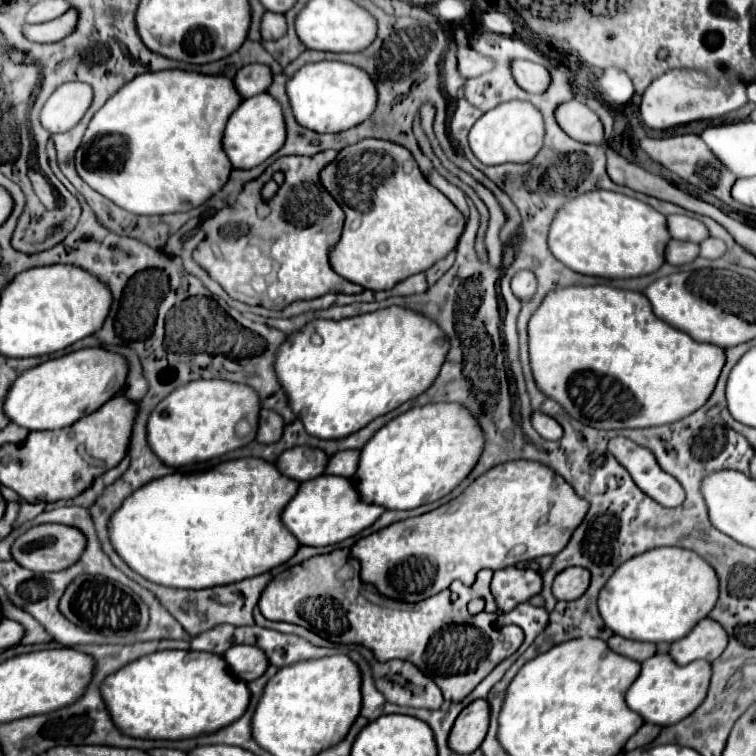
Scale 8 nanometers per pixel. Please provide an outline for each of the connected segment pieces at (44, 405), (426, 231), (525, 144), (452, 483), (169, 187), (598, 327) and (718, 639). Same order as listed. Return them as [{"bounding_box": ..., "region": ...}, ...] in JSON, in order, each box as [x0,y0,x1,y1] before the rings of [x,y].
[{"bounding_box":[4,348,128,430],"region":[[[84,348],[70,352],[18,376],[4,402],[4,412],[14,424],[28,430],[56,430],[72,426],[114,398],[124,388],[126,376],[128,362],[120,354],[108,352],[104,348]]]},{"bounding_box":[320,138,466,292],"region":[[[366,138],[354,146],[340,150],[338,162],[328,164],[320,174],[320,180],[346,212],[342,238],[330,252],[330,264],[336,274],[354,284],[360,284],[362,288],[374,292],[390,290],[400,280],[418,272],[426,272],[432,264],[436,264],[456,248],[464,232],[466,218],[462,216],[462,212],[422,176],[410,150],[404,150],[394,142]]]},{"bounding_box":[468,100,544,166],"region":[[[524,100],[504,102],[488,110],[472,126],[468,140],[470,140],[470,148],[474,156],[486,166],[496,166],[504,162],[524,164],[524,162],[530,162],[544,146],[544,120],[540,110],[532,106],[530,102],[524,102]]]},{"bounding_box":[352,404,484,510],"region":[[[426,404],[422,408],[412,408],[400,414],[372,436],[372,440],[362,448],[360,464],[352,480],[354,484],[358,484],[362,500],[386,506],[388,510],[410,510],[428,502],[436,502],[446,494],[450,494],[478,464],[482,450],[484,450],[484,432],[466,406]]]},{"bounding_box":[76,70,242,216],"region":[[[186,70],[140,74],[94,114],[76,152],[76,170],[96,192],[132,214],[162,216],[198,208],[228,182],[232,164],[222,148],[222,134],[228,116],[240,102],[242,96],[226,76],[204,76]]]},{"bounding_box":[528,286,726,430],"region":[[[572,286],[550,292],[530,318],[528,336],[538,388],[562,404],[572,418],[598,430],[662,426],[690,416],[708,402],[726,362],[724,348],[696,342],[656,318],[644,294],[610,286]]]},{"bounding_box":[670,618,728,664],"region":[[[712,618],[700,620],[694,630],[682,640],[674,642],[670,648],[670,656],[678,664],[690,664],[692,660],[716,660],[724,648],[728,646],[726,630]]]}]

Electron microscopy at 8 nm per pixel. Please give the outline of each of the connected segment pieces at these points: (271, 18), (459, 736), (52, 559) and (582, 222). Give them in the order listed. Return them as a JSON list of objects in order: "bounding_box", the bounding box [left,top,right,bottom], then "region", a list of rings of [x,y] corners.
[{"bounding_box":[262,12,286,40],"region":[[[266,12],[262,18],[262,40],[278,40],[286,34],[286,18],[284,14]]]},{"bounding_box":[450,700,490,754],"region":[[[476,700],[466,706],[450,732],[450,748],[458,754],[468,754],[480,748],[490,726],[490,704],[488,700]]]},{"bounding_box":[12,524,86,572],"region":[[[40,524],[40,526],[30,528],[26,534],[22,534],[14,542],[12,556],[18,564],[22,564],[28,570],[58,572],[58,570],[66,570],[72,564],[76,564],[84,548],[86,548],[86,536],[78,528],[64,526],[64,524]]]},{"bounding_box":[548,190,670,278],"region":[[[596,190],[572,198],[568,204],[564,204],[558,210],[548,234],[548,246],[552,254],[564,266],[568,266],[578,274],[600,276],[600,278],[636,278],[656,272],[664,264],[664,250],[668,242],[670,242],[670,234],[664,214],[660,214],[658,210],[636,198],[608,190]]]}]

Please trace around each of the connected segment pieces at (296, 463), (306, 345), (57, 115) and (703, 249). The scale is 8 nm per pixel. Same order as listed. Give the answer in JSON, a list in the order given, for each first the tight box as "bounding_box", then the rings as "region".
[{"bounding_box":[276,446,330,482],"region":[[[296,446],[296,448],[290,448],[288,452],[282,452],[276,466],[288,478],[304,482],[304,480],[312,480],[316,476],[322,476],[328,460],[330,458],[320,448]]]},{"bounding_box":[276,306,450,440],"region":[[[390,306],[338,322],[316,320],[290,334],[276,354],[276,376],[306,432],[322,440],[334,440],[358,432],[374,418],[384,416],[400,404],[426,392],[444,364],[448,348],[450,340],[440,328],[436,328],[434,320],[410,308]]]},{"bounding_box":[40,82,92,134],"region":[[[84,82],[62,84],[42,108],[40,120],[44,128],[48,128],[52,134],[68,132],[82,120],[82,116],[92,104],[92,98],[92,86]]]},{"bounding_box":[700,238,726,260],"region":[[[708,238],[704,240],[704,244],[700,244],[700,256],[708,258],[708,260],[716,260],[720,256],[724,256],[726,252],[726,244],[718,238]]]}]

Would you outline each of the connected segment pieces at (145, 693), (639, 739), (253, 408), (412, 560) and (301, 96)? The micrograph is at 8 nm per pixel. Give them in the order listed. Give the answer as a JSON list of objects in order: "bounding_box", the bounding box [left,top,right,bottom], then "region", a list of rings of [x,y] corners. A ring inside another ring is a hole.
[{"bounding_box":[102,650,250,740],"region":[[[164,650],[130,662],[102,682],[102,696],[118,730],[132,738],[184,740],[212,734],[238,720],[250,702],[250,690],[218,654]]]},{"bounding_box":[624,724,660,750],"region":[[[644,724],[630,740],[628,740],[628,744],[626,744],[626,748],[624,750],[634,750],[634,748],[640,748],[640,746],[646,746],[646,744],[650,744],[658,734],[660,734],[660,726],[656,726],[656,724]]]},{"bounding_box":[148,380,260,468],"region":[[[198,380],[180,386],[172,396],[164,398],[148,420],[148,444],[160,460],[172,468],[180,468],[192,462],[204,462],[218,458],[226,452],[242,448],[256,438],[260,400],[256,390],[246,384],[228,380]],[[246,420],[250,424],[248,436],[238,436],[236,424]]]},{"bounding_box":[352,460,588,602],"region":[[[512,460],[490,468],[486,474],[476,478],[458,498],[448,504],[426,512],[416,518],[408,518],[396,524],[390,524],[352,546],[352,556],[360,560],[362,582],[374,584],[380,594],[402,600],[402,602],[420,602],[442,590],[446,590],[454,580],[472,586],[476,574],[482,568],[500,570],[514,566],[522,560],[540,558],[546,554],[558,554],[566,548],[572,532],[584,520],[588,512],[588,502],[580,498],[574,488],[558,476],[552,468],[530,462],[530,460]]]},{"bounding_box":[286,62,378,132],"region":[[[316,62],[302,66],[286,84],[294,116],[300,126],[314,132],[344,132],[368,120],[376,110],[378,92],[370,76],[352,64]]]}]

